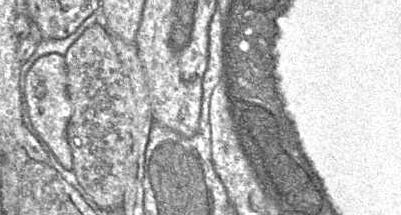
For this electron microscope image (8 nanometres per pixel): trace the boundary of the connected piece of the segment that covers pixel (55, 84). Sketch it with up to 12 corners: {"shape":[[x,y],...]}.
{"shape":[[63,55],[30,68],[25,101],[33,127],[73,171],[67,127],[74,110]]}

